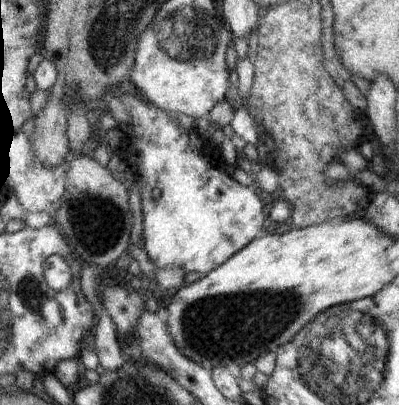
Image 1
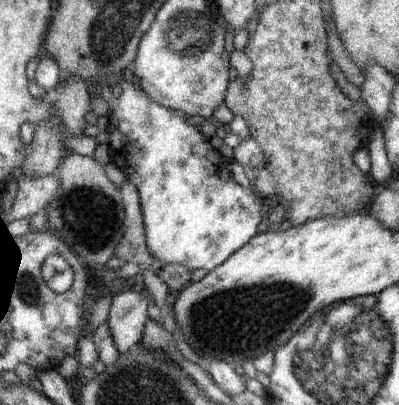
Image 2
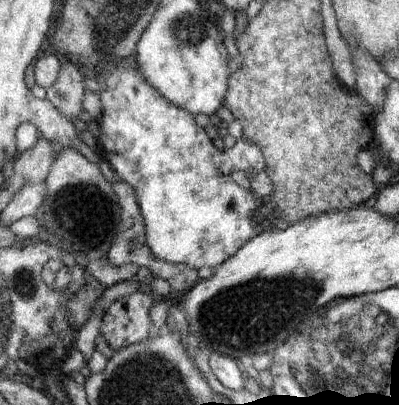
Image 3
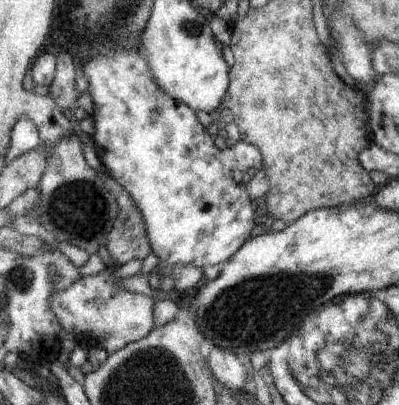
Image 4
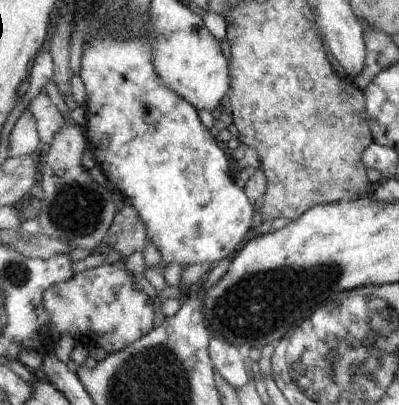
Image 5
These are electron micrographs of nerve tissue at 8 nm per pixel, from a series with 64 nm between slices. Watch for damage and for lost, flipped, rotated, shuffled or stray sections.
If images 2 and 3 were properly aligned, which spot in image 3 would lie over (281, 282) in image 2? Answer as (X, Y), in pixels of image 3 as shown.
(281, 282)

